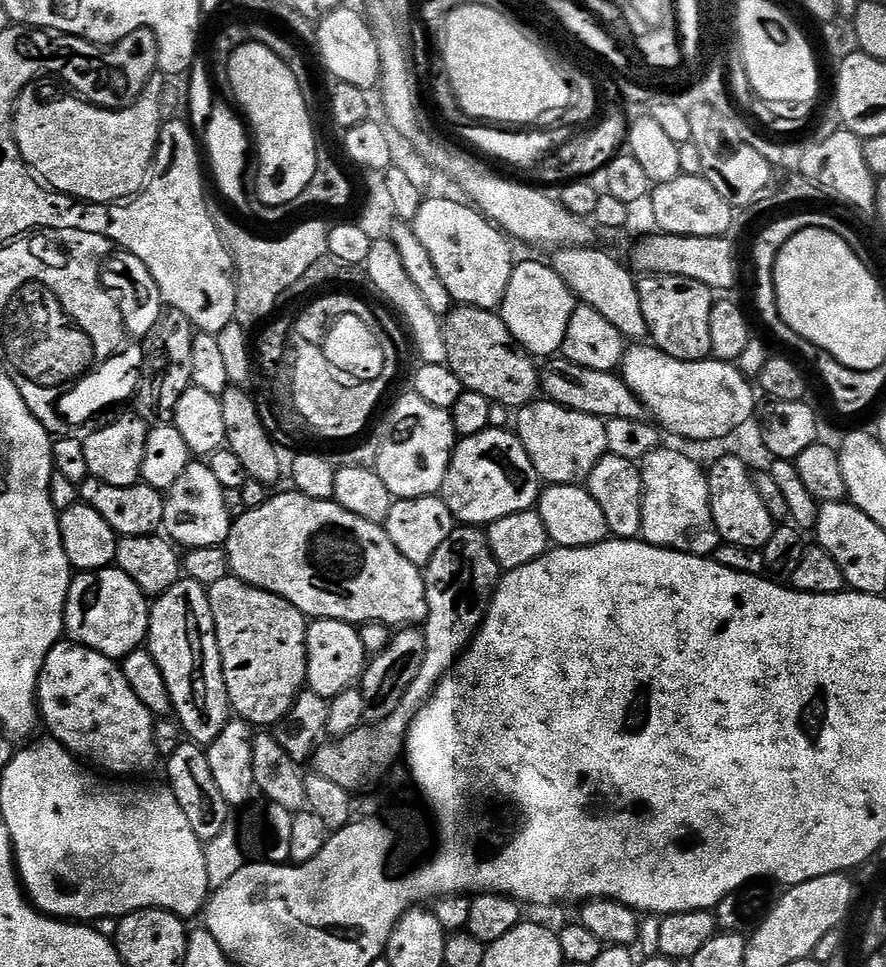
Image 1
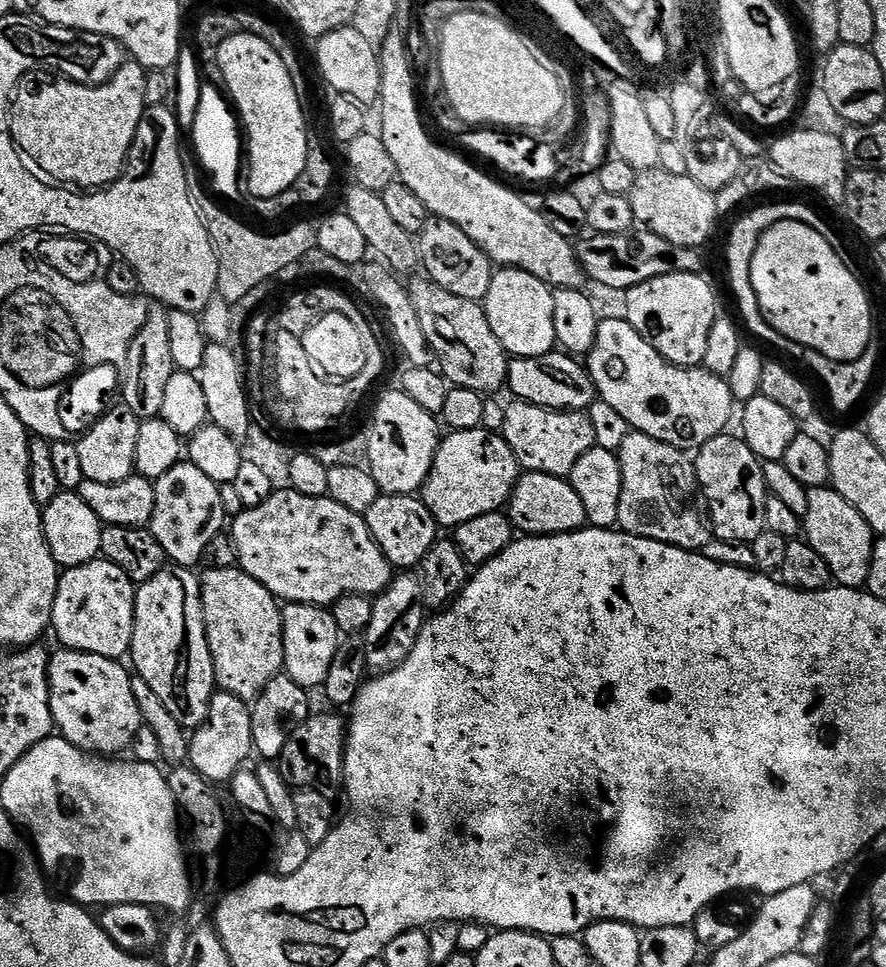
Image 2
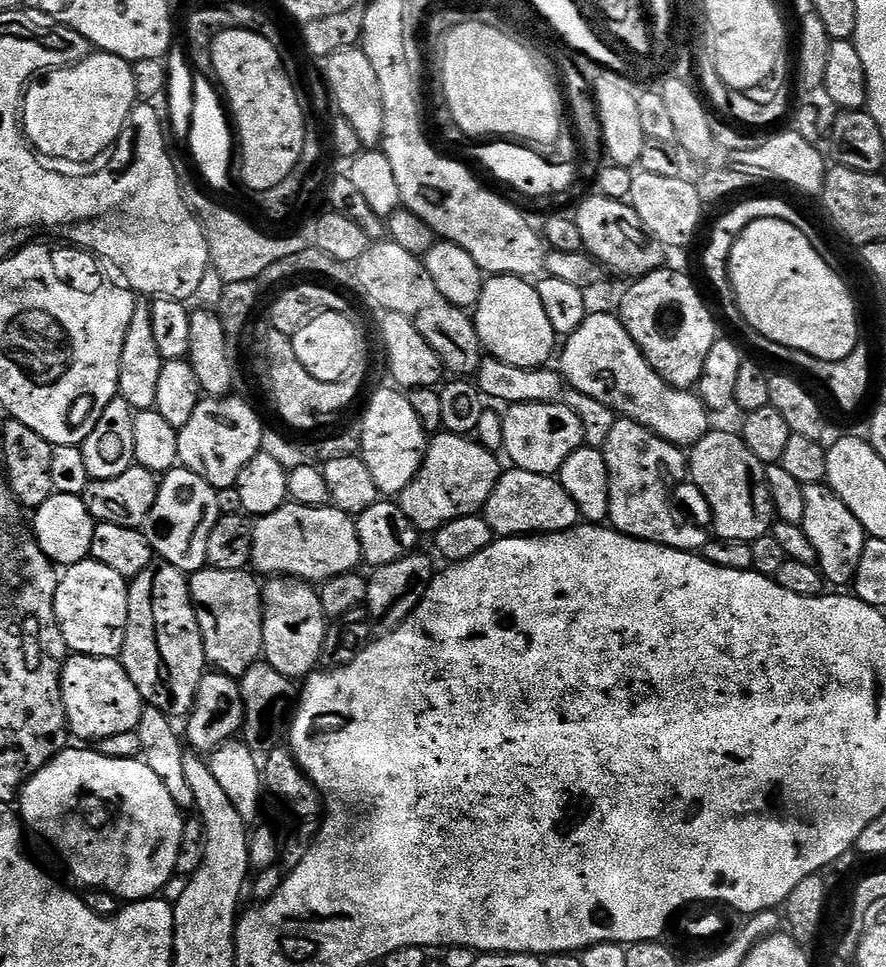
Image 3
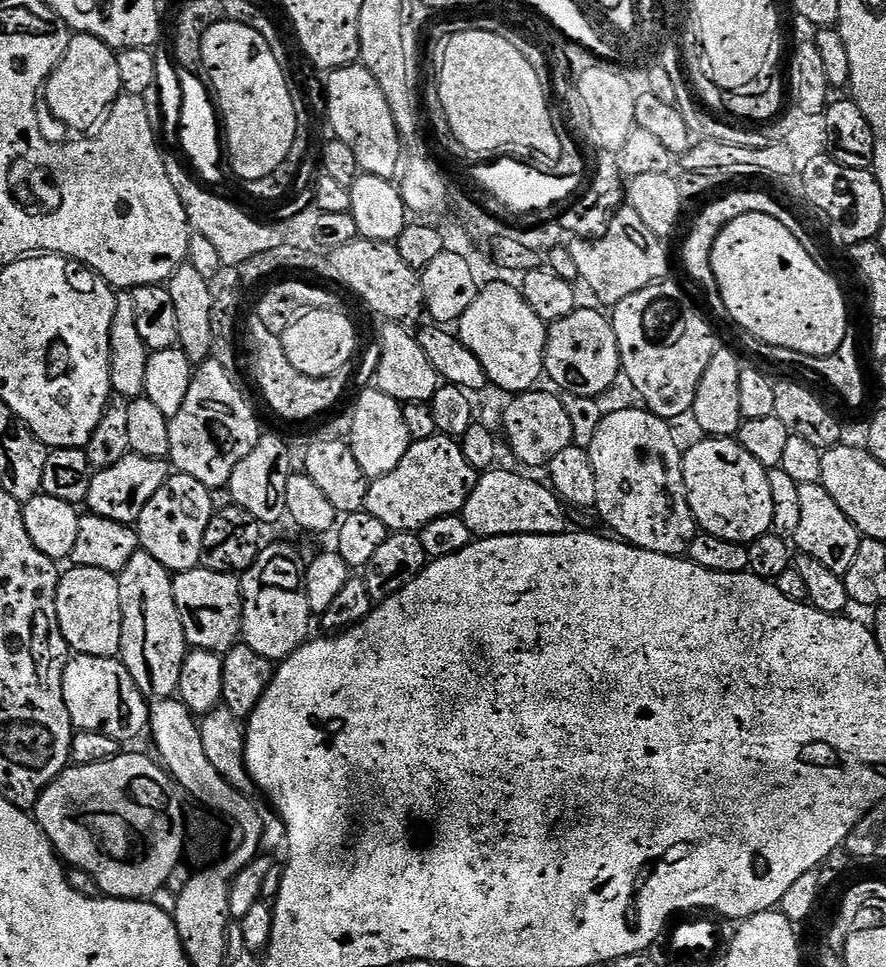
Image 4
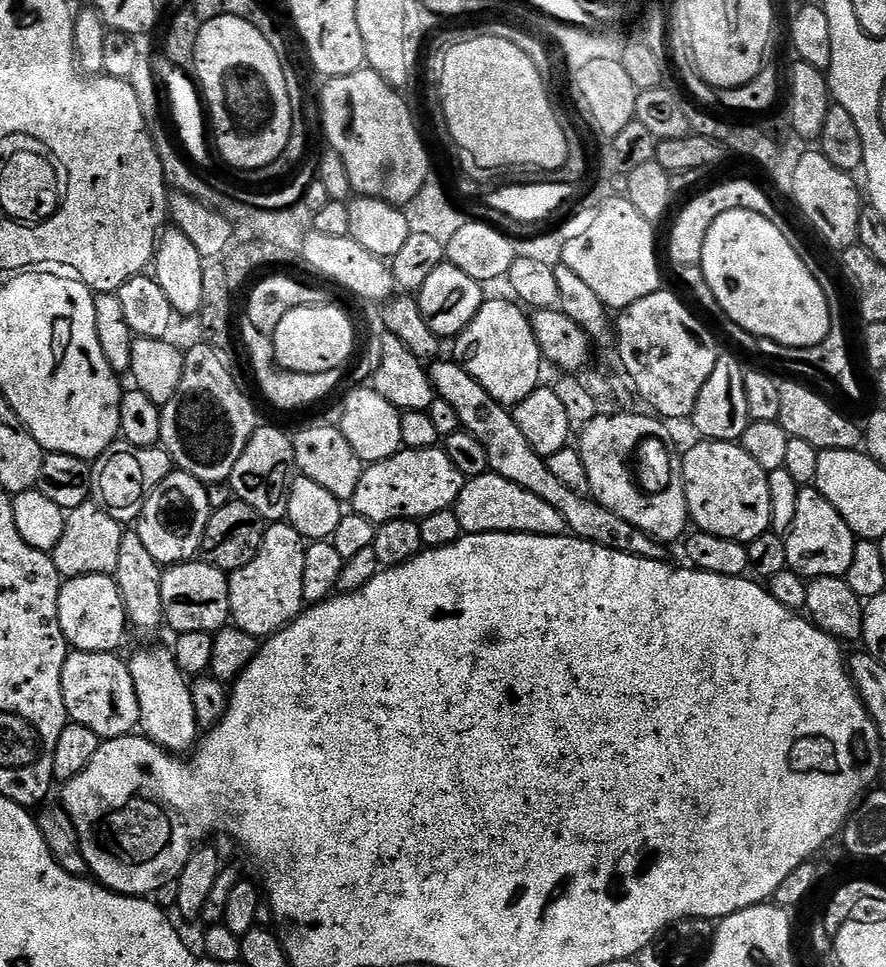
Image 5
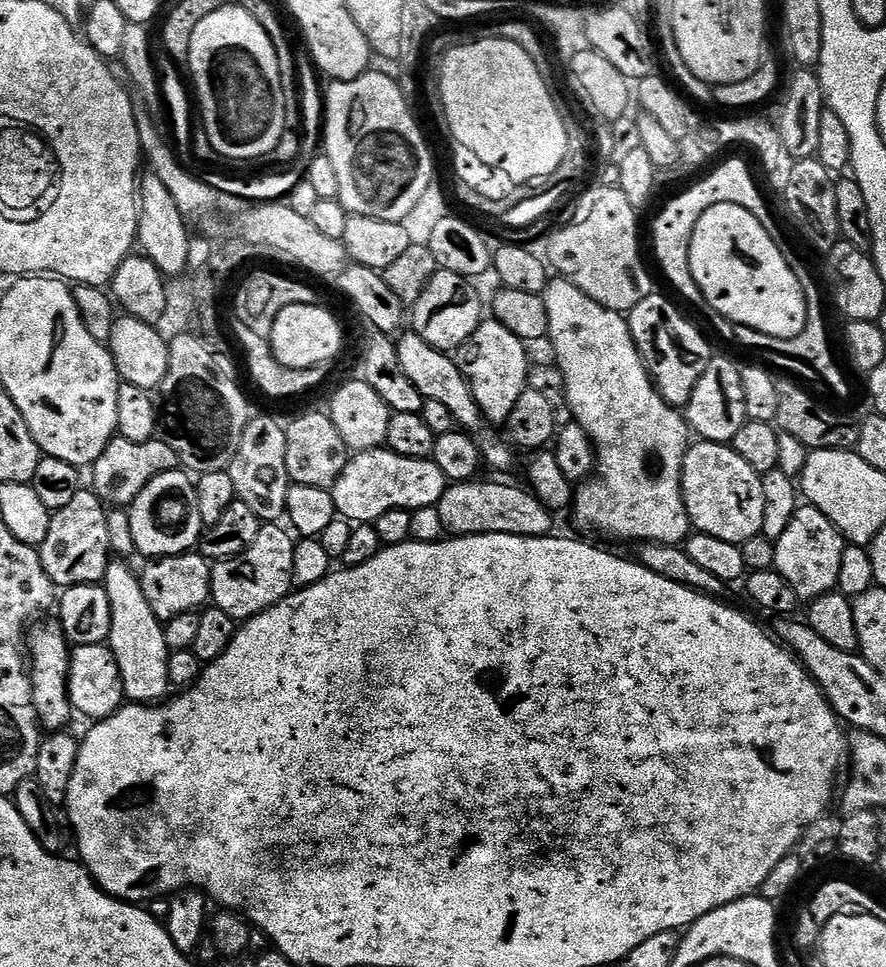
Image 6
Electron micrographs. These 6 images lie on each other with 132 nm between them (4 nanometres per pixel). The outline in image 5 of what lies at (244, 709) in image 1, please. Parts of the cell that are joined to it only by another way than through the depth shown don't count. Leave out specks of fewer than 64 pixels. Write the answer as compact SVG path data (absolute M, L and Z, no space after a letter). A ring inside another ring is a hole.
M193 558L182 564L165 567L160 574L162 588L162 610L164 624L173 628L173 633L220 631L229 623L230 590L228 589L229 573L218 570Z

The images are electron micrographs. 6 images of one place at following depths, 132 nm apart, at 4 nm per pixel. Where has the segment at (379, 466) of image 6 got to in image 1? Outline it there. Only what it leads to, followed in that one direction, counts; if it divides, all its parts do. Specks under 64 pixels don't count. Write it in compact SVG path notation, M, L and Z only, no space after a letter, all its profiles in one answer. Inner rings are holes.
M489 426L485 432L463 437L453 447L452 460L444 474L444 484L439 490L439 497L452 515L453 521L464 526L487 526L498 518L506 518L510 514L527 512L537 503L538 480L530 474L528 456L520 447L511 431L503 432L496 426Z

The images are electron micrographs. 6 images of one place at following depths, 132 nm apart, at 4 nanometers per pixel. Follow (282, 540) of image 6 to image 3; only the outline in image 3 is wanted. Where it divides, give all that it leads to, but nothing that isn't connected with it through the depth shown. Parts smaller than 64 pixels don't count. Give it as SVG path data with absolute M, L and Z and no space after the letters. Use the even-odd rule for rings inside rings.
M276 574L263 581L262 601L263 659L274 666L278 674L287 676L293 682L303 681L317 671L322 642L330 625L329 617L322 610L319 591L309 581L299 580L297 576Z

